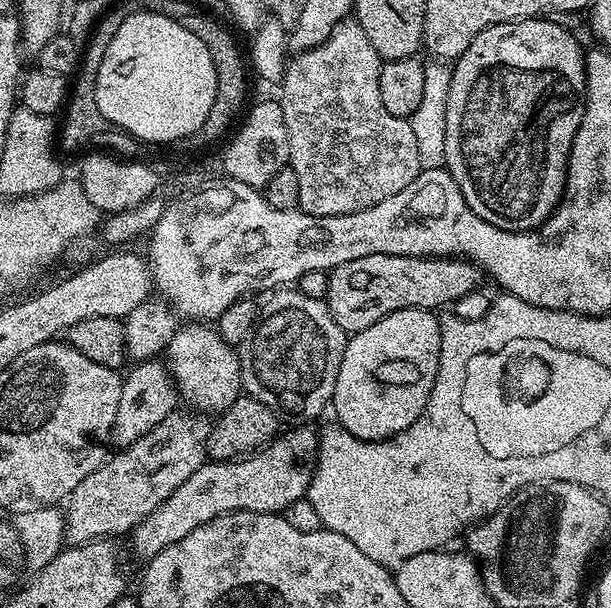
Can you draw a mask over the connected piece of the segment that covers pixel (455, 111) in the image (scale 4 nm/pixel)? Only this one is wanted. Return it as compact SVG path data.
M538 16L524 18L518 22L495 24L491 28L481 30L475 40L463 52L461 57L452 63L451 92L447 100L447 152L445 153L444 169L459 184L459 192L463 192L463 200L487 224L495 224L495 228L504 230L535 230L549 219L557 209L565 192L565 174L569 170L569 153L575 140L575 132L579 132L579 124L585 111L585 55L577 38L565 26L560 26L552 17Z

